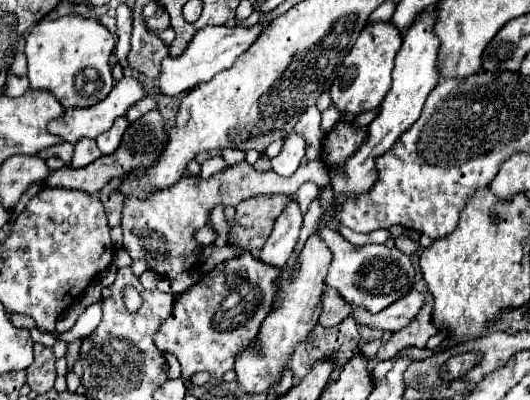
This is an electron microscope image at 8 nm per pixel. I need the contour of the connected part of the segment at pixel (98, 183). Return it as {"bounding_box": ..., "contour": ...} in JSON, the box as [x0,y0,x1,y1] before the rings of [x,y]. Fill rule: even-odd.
{"bounding_box":[45,109,167,193],"contour":[[[157,109],[147,111],[143,117],[139,117],[137,121],[129,123],[127,133],[121,139],[121,145],[115,153],[99,157],[97,161],[93,161],[91,165],[83,167],[83,169],[57,169],[51,171],[45,187],[67,187],[67,189],[79,189],[79,191],[87,191],[87,193],[97,193],[101,191],[109,181],[113,179],[123,179],[127,173],[141,169],[141,167],[149,167],[157,161],[161,149],[165,149],[165,141],[167,141],[167,123],[161,117],[161,113]]]}

